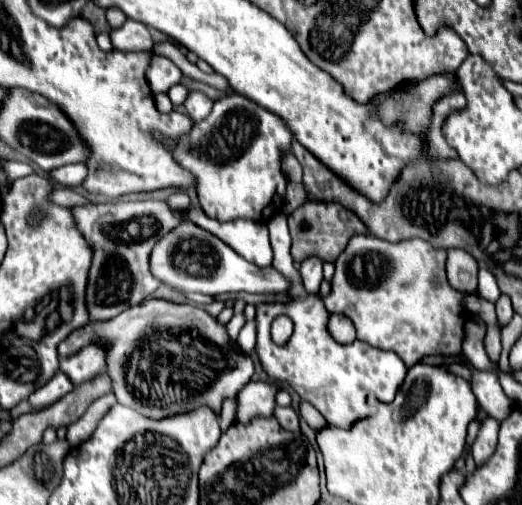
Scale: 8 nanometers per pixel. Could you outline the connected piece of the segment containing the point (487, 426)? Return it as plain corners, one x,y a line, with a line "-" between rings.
487,417
481,425
481,431
473,443
473,459
481,467
487,463
487,459
495,453
497,447
497,433
499,433
499,423
491,417

